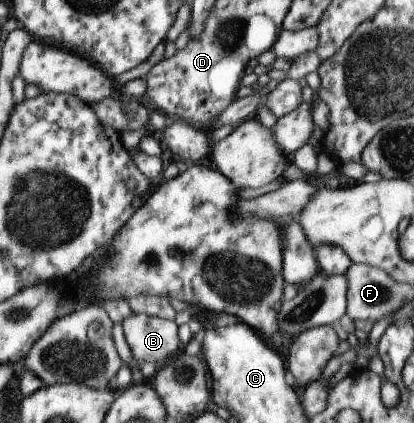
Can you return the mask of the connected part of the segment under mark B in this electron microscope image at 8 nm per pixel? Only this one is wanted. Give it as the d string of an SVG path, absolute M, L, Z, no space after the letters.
M134 313L121 324L132 355L138 362L163 365L180 348L179 327L172 320Z

